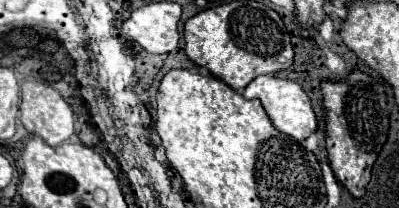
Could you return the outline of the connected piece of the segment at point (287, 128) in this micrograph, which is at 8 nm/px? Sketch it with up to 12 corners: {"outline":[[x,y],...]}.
{"outline":[[260,75],[242,91],[260,99],[280,133],[316,131],[312,103],[290,79]]}

